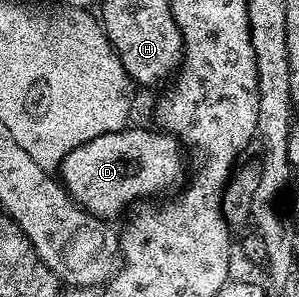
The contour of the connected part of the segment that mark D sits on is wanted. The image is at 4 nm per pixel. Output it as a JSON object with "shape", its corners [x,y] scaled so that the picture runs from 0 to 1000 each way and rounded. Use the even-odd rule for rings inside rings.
{"shape":[[[431,421],[408,441],[341,448],[341,461],[261,488],[194,566],[207,626],[237,657],[244,684],[268,687],[334,737],[388,744],[445,690],[505,673],[495,670],[505,657],[535,657],[572,630],[599,633],[619,599],[609,485],[585,455],[518,438],[478,441]]]}

